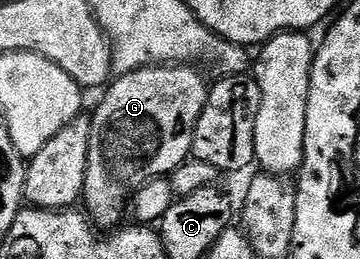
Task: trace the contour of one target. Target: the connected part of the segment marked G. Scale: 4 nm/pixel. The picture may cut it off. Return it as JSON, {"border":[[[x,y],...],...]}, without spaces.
{"border":[[[192,65],[139,67],[136,71],[113,78],[103,92],[104,100],[90,115],[89,153],[82,196],[83,210],[97,228],[119,228],[122,223],[120,218],[126,215],[126,208],[136,190],[146,185],[146,181],[171,176],[192,155],[194,129],[198,125],[198,117],[202,117],[210,90],[209,80],[204,80],[196,71],[199,70]]]}

